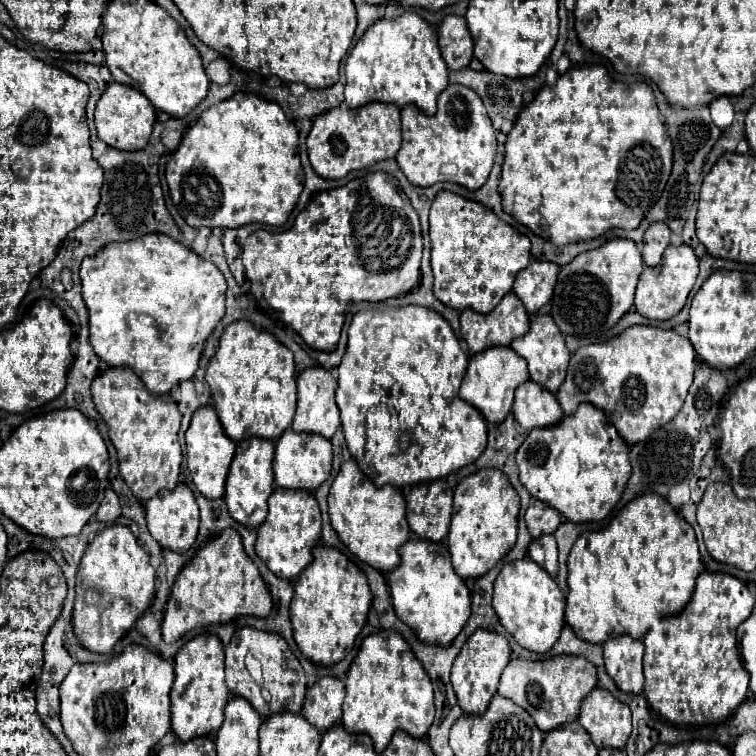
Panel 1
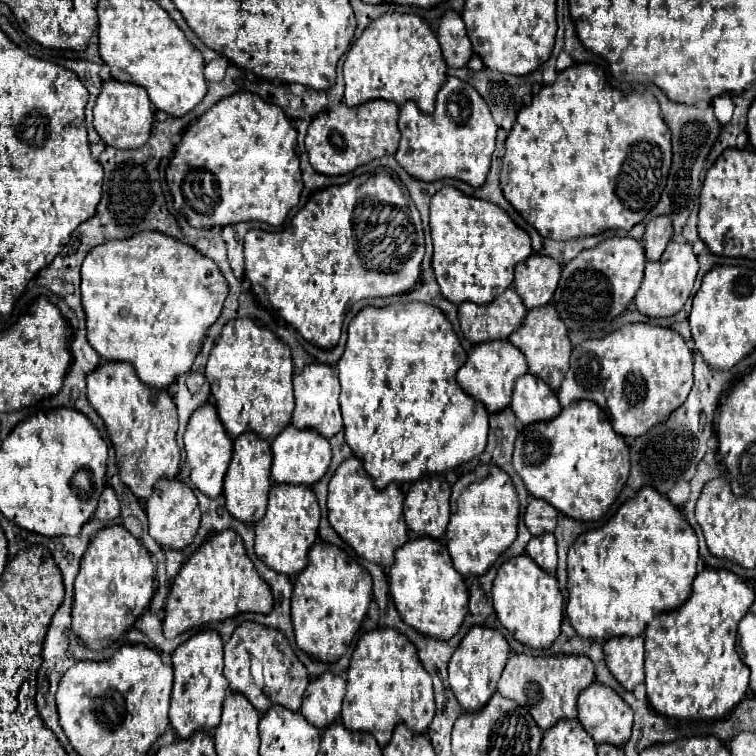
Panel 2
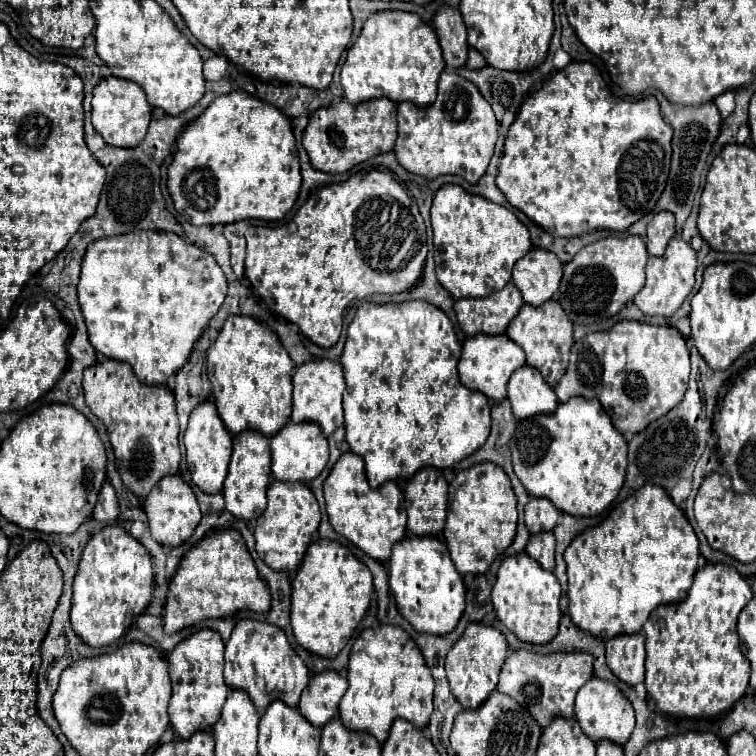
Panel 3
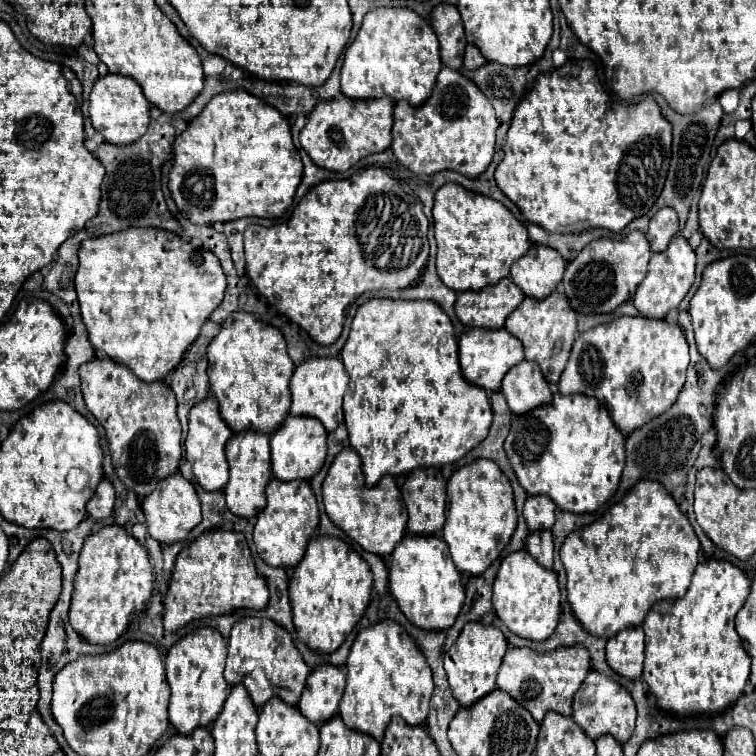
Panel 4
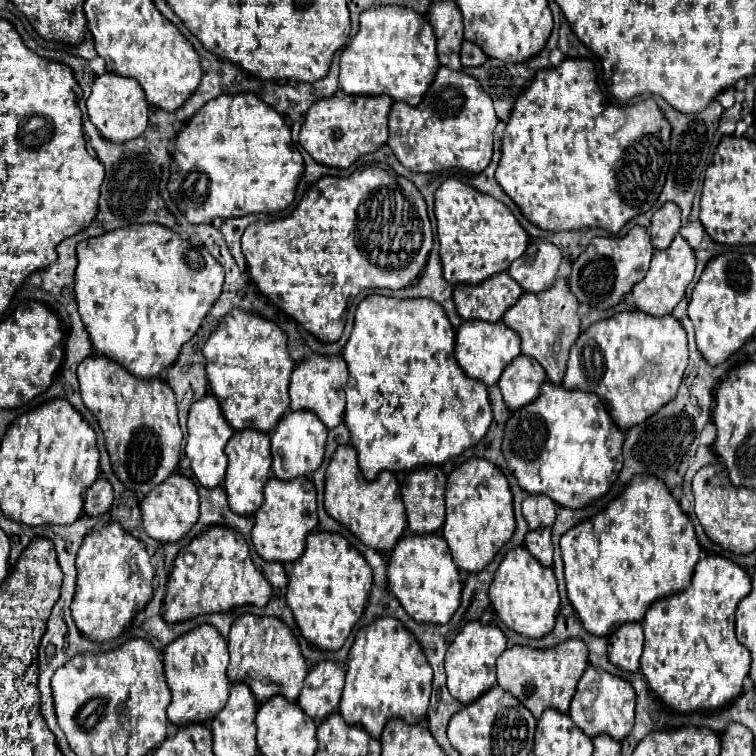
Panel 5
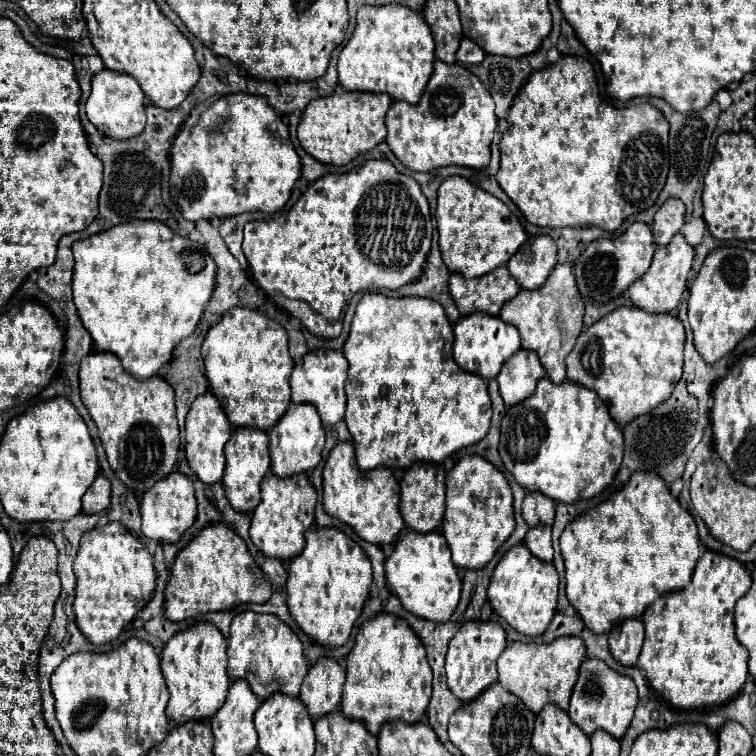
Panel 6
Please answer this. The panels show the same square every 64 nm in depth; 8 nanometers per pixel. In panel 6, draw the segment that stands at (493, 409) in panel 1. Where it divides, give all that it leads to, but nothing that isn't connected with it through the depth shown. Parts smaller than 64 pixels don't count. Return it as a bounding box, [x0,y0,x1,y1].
[454,312,520,378]

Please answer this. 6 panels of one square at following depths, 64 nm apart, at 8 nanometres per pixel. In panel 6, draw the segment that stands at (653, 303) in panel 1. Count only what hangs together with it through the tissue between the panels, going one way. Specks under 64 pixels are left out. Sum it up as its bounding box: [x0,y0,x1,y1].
[628,234,694,312]

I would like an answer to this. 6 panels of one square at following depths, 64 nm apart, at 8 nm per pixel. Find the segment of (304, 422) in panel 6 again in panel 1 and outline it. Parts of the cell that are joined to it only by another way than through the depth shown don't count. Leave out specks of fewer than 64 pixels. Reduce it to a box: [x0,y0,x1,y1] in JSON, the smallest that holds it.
[274,428,332,490]

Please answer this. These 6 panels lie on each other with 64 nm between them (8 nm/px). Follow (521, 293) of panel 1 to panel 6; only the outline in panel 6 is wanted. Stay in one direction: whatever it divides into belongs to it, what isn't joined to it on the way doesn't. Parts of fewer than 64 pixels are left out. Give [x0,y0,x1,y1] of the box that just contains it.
[508,236,556,290]

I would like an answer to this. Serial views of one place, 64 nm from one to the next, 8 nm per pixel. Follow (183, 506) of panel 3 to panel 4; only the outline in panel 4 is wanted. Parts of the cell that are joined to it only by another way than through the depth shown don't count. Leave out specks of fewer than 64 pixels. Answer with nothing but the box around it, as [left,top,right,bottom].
[142,472,200,544]

